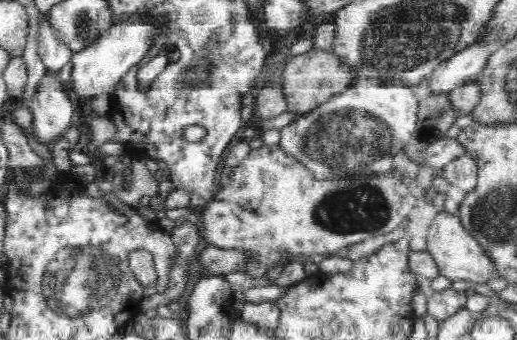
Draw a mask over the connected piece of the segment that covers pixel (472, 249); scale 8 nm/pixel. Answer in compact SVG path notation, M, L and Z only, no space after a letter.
M445 209L434 211L434 217L430 219L430 225L426 229L427 239L425 240L426 251L434 258L439 275L450 280L466 280L469 282L485 283L487 279L494 278L490 262L486 255L482 255L479 244L468 235L458 215Z

